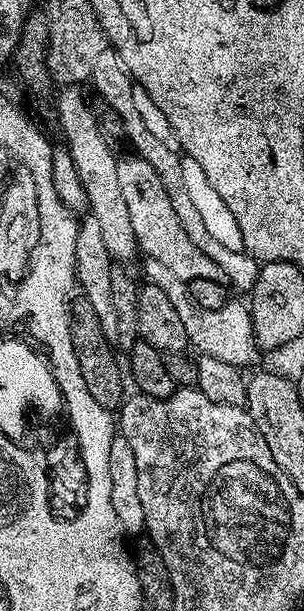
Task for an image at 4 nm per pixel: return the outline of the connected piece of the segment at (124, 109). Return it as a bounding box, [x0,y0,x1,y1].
[91,46,259,294]

